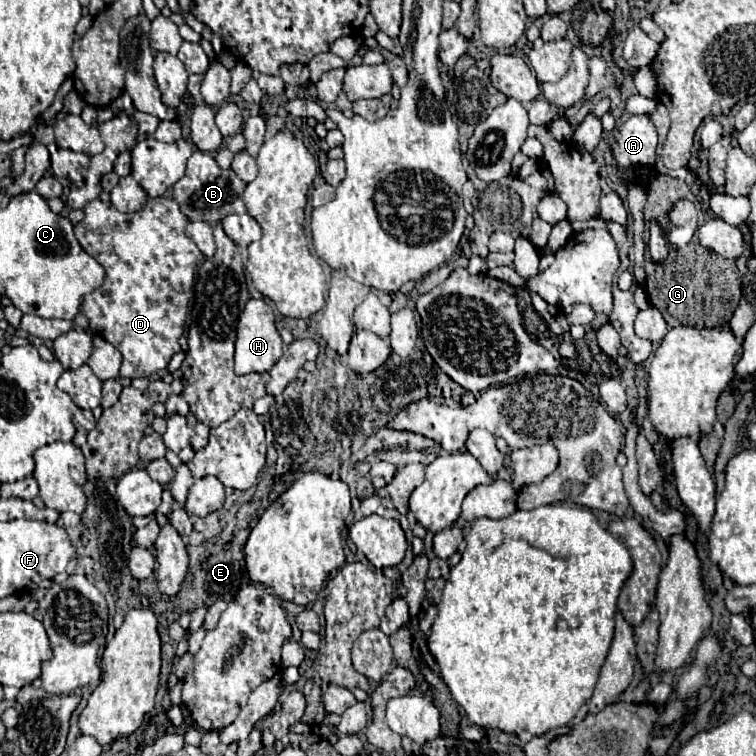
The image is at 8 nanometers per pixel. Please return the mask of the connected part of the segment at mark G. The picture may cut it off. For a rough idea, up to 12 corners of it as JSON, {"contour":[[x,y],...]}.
{"contour":[[698,242],[646,258],[646,294],[669,328],[714,328],[736,310],[736,260]]}

